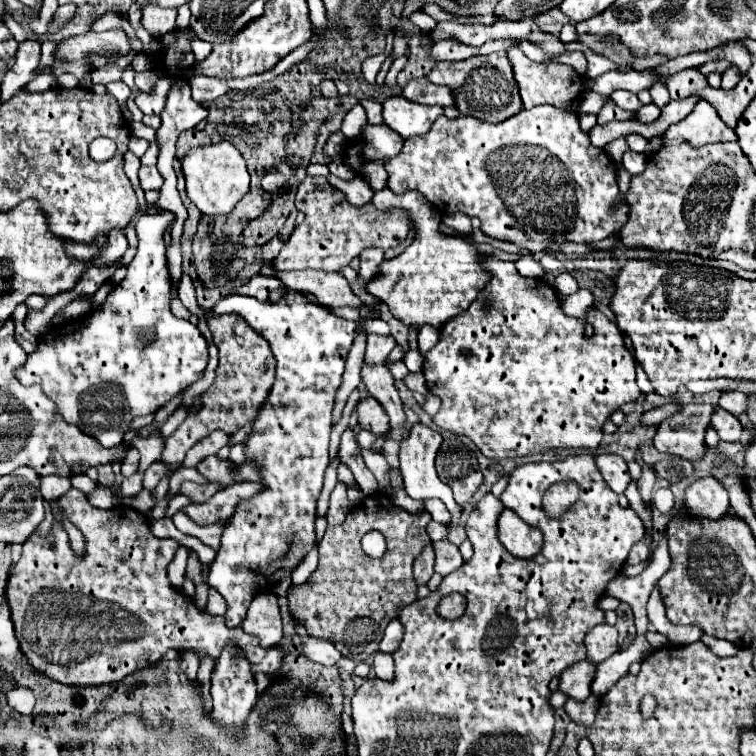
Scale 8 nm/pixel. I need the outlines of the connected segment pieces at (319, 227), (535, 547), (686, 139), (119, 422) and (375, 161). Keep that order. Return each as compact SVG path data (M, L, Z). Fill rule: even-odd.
M306 177L298 185L296 209L304 213L304 221L294 229L288 243L272 261L272 267L278 271L290 271L290 269L340 271L356 255L360 255L362 249L396 247L408 237L412 229L408 211L392 207L390 211L380 213L376 211L372 201L362 207L354 207L352 203L348 203L346 195L340 189L328 183L326 177Z
M506 509L498 519L498 535L502 545L516 557L530 559L542 549L542 531L522 521L514 511Z
M700 99L694 107L694 111L670 125L670 129L664 135L664 143L666 145L682 145L682 143L690 143L692 147L702 147L708 143L724 143L724 141L736 141L738 135L732 127L728 127L720 115L716 113L716 109Z
M162 211L156 215L136 213L132 217L132 223L136 227L140 243L138 253L128 265L126 277L108 293L102 305L82 315L80 321L52 327L44 337L40 337L36 351L28 355L26 363L20 369L16 369L16 379L22 385L42 385L44 393L58 405L58 413L68 423L74 423L80 429L84 429L86 425L86 435L98 439L100 445L106 449L116 447L124 441L122 437L130 429L134 417L158 411L174 395L200 379L208 363L208 347L200 329L190 321L174 317L170 311L170 273L166 267L168 259L164 233L172 221L174 213L170 211Z
M366 125L362 139L346 149L346 159L356 175L366 177L372 189L380 191L388 181L384 161L396 157L402 151L402 145L404 139L386 125Z

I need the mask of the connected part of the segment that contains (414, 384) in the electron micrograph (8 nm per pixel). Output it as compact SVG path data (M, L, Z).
M410 372L404 379L404 383L407 388L412 391L417 391L424 395L428 392L428 388L426 387L426 380L422 372Z

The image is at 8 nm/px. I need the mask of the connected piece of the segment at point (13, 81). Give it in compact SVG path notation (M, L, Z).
M32 39L20 43L16 63L10 67L2 83L2 101L8 101L14 93L26 87L36 77L36 73L52 73L52 67L40 69L38 63L40 63L40 43Z

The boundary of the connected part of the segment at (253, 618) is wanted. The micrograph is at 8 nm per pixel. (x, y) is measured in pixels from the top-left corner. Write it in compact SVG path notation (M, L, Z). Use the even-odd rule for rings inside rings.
M260 593L248 607L246 619L242 621L244 633L260 639L262 647L272 647L282 639L282 619L278 609L278 597L274 593Z

